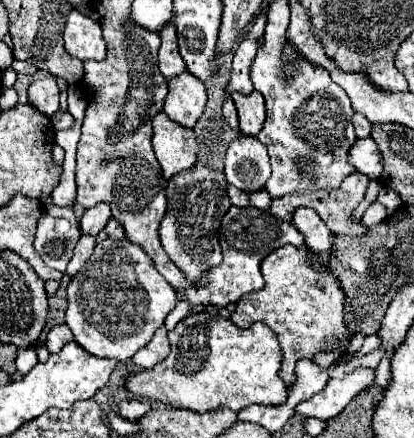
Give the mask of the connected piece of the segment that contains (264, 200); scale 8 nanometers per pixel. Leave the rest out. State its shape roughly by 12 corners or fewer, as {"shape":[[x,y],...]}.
{"shape":[[267,190],[251,192],[251,204],[267,210],[271,196]]}

